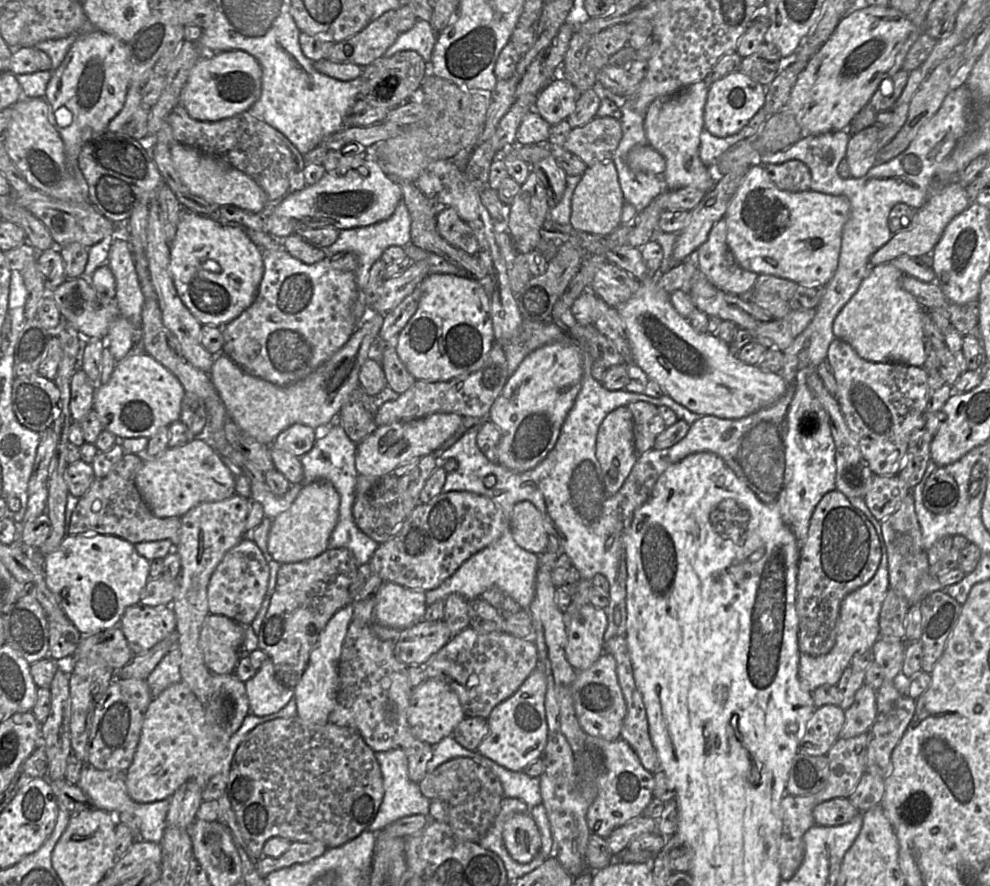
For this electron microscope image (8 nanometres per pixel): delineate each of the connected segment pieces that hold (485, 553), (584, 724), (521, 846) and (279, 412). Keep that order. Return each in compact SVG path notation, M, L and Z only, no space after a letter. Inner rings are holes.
M509 527L499 539L472 555L437 588L426 591L426 604L428 606L438 600L445 601L450 594L459 594L469 601L480 598L485 590L496 586L515 600L522 610L528 610L535 596L538 563L538 554L517 545Z
M603 652L590 668L577 671L572 696L577 719L586 734L608 741L621 739L627 707L618 682L616 660L612 654Z
M529 812L509 817L503 826L502 836L510 856L521 864L531 862L541 848L540 832Z
M371 312L359 324L348 342L330 359L304 379L288 386L278 386L250 375L228 356L219 355L209 374L229 417L244 432L267 446L273 443L278 434L295 423L308 425L316 431L329 427L334 423L349 395L360 385L360 368L369 358L369 348L378 337L384 321L384 317L380 315L379 312Z

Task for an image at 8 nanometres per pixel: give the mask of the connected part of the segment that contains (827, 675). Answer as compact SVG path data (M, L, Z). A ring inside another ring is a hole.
M848 497L848 499L853 505L857 504L861 507L861 511L875 527L881 545L882 556L879 567L872 579L849 593L843 599L837 623L836 641L833 648L827 654L820 656L800 653L798 679L800 687L810 693L825 684L837 685L844 670L850 666L853 656L860 651L872 649L874 643L881 636L879 624L880 611L890 587L887 547L882 534L881 522L871 513L864 501L864 497L860 497L860 500L856 500L853 497Z

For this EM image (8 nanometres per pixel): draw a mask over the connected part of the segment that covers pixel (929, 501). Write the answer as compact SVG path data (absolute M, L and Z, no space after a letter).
M937 467L923 489L925 507L935 514L946 513L956 505L958 497L959 487L955 479L945 467Z

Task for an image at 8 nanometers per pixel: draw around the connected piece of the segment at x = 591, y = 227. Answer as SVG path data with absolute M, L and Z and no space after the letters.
M596 163L587 167L573 193L569 224L579 231L608 236L620 225L623 204L623 194L614 163Z

